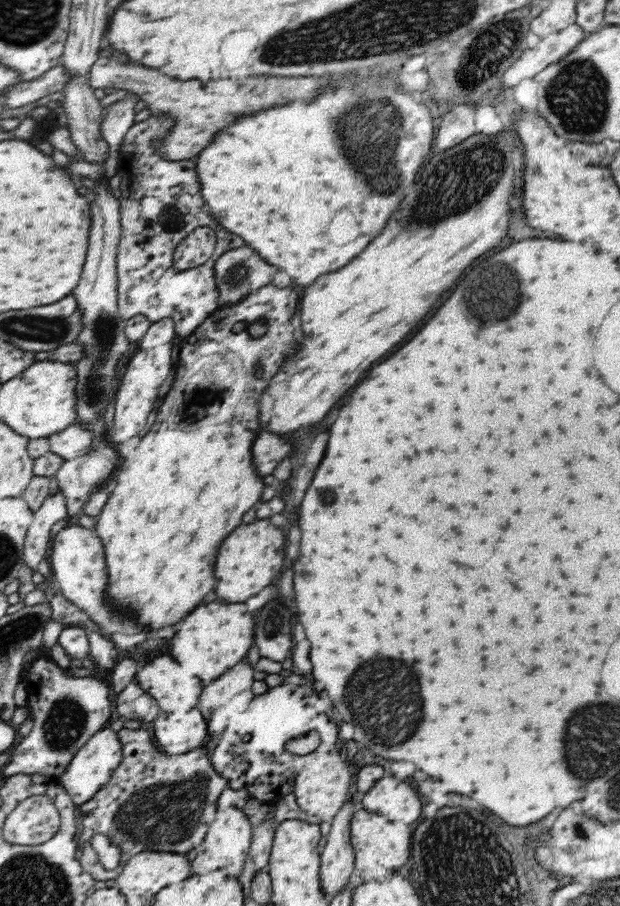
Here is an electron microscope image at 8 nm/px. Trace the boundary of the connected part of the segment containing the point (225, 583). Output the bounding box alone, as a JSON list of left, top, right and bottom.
[216,520,286,602]

